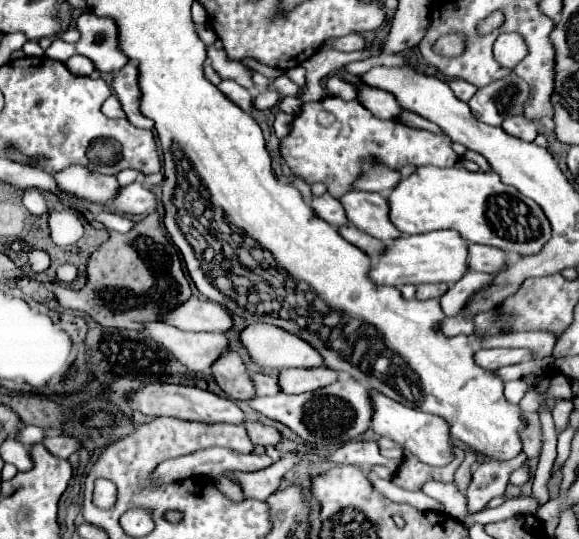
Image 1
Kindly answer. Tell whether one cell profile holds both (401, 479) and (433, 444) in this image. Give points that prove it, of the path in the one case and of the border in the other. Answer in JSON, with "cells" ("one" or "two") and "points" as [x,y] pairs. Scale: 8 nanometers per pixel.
{"cells":"two","points":[[404,451],[416,456],[417,460],[429,466],[443,467],[455,459],[454,447],[456,445]]}

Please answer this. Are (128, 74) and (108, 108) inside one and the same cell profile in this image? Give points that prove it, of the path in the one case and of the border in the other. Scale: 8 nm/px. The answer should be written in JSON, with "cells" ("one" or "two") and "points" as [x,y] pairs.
{"cells":"two","points":[[112,93],[115,93],[119,97],[120,103],[122,104],[123,110],[126,114],[126,119]]}

